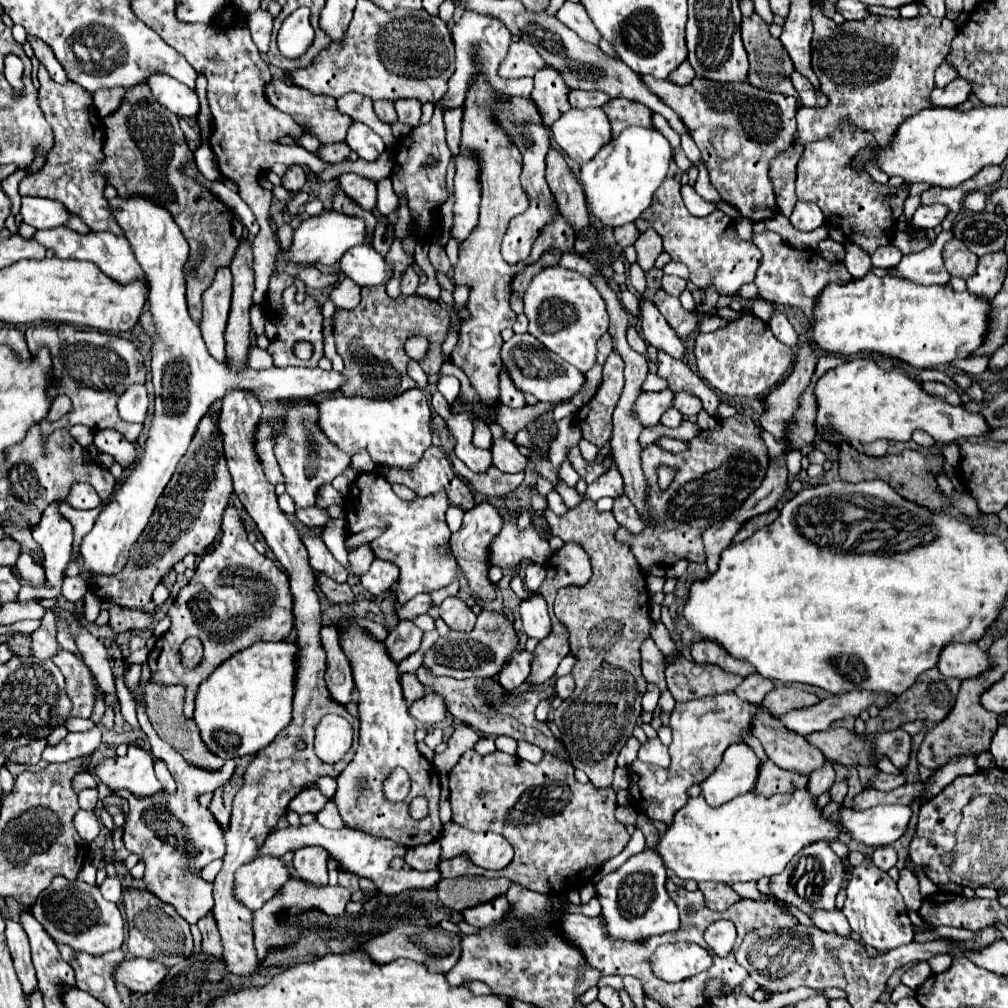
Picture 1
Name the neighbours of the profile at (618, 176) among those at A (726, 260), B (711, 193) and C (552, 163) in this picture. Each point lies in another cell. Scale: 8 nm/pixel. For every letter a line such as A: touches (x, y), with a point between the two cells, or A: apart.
A: touches (662, 181)
B: apart
C: touches (584, 194)

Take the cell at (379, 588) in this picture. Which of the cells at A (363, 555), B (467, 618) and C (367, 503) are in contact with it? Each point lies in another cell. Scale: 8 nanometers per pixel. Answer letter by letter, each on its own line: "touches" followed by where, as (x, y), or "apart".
A: touches (368, 568)
B: apart
C: touches (393, 563)

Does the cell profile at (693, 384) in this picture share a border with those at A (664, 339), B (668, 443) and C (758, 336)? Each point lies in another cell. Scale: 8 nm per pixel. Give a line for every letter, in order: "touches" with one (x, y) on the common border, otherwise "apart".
A: touches (669, 354)
B: apart
C: touches (709, 385)

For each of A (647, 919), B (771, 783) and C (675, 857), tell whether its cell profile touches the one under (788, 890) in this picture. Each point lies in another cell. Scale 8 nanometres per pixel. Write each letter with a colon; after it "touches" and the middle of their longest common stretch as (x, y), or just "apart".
A: apart
B: apart
C: touches (796, 853)

